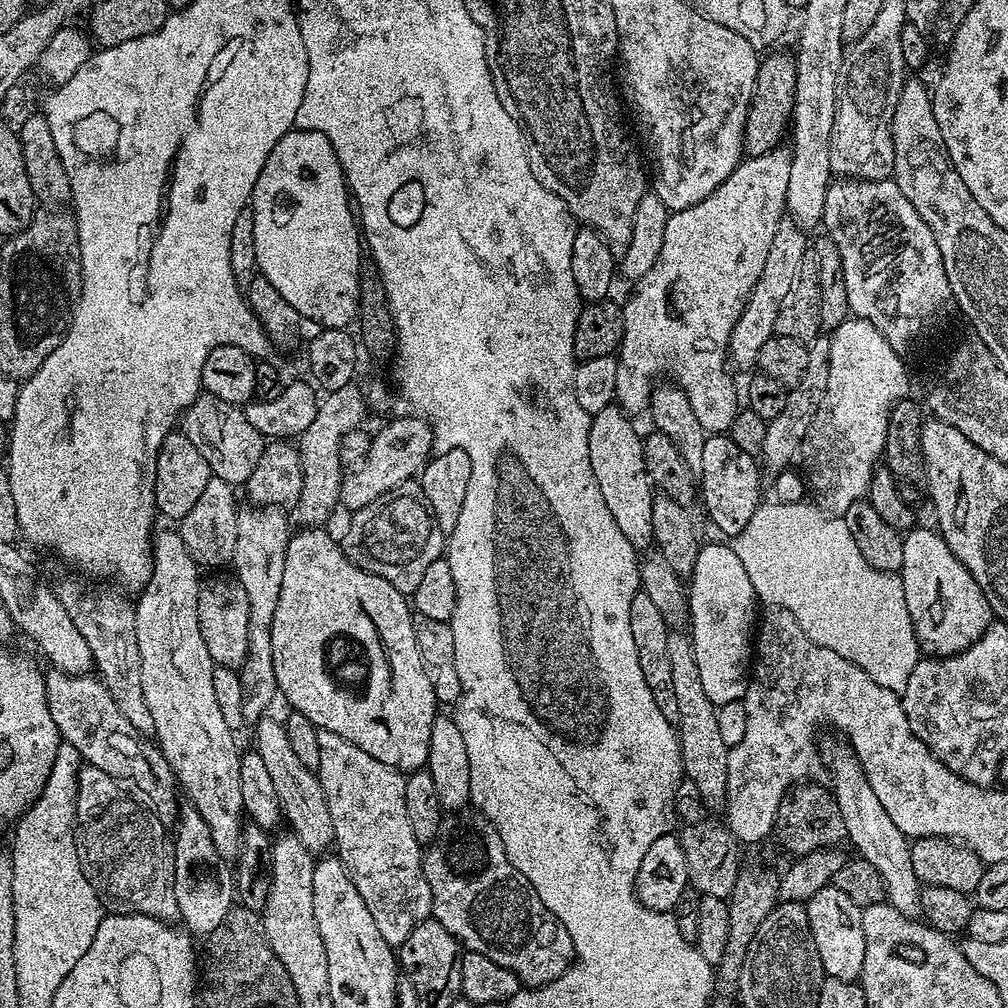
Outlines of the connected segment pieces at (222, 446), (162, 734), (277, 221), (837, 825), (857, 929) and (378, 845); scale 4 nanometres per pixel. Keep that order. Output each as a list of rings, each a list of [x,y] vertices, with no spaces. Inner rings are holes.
[[[201,394],[189,408],[184,409],[182,430],[202,453],[202,458],[206,458],[206,466],[210,466],[213,476],[233,486],[247,485],[250,474],[254,474],[254,466],[258,466],[258,458],[262,458],[266,438],[250,426],[243,407]]]
[[[157,531],[152,542],[152,573],[139,593],[140,601],[137,599],[134,604],[138,654],[142,654],[142,694],[146,694],[146,707],[154,718],[155,743],[176,775],[176,783],[182,789],[187,803],[195,806],[198,814],[202,814],[206,826],[210,826],[210,838],[214,838],[218,854],[225,858],[234,858],[240,853],[240,836],[246,823],[238,775],[241,749],[236,748],[232,728],[220,709],[216,676],[212,673],[214,663],[206,650],[198,624],[201,581],[201,569],[194,562],[194,558],[190,558],[190,550],[186,550],[179,531]]]
[[[305,128],[285,132],[274,150],[270,150],[258,174],[250,211],[254,218],[254,254],[259,275],[265,276],[270,286],[274,286],[305,321],[313,320],[321,329],[347,329],[348,323],[357,319],[360,304],[362,232],[350,203],[348,182],[330,138],[326,138],[324,132]]]
[[[801,782],[793,784],[782,798],[776,811],[775,835],[780,835],[780,844],[793,857],[799,858],[823,848],[835,849],[848,840],[846,822],[842,822],[842,810],[838,810],[836,797],[818,784]]]
[[[831,886],[818,890],[806,902],[810,918],[810,934],[818,946],[825,977],[829,980],[859,981],[862,962],[866,959],[866,934],[862,934],[862,909],[842,890]]]
[[[318,731],[318,758],[320,759],[318,773],[320,785],[326,794],[326,806],[330,806],[330,818],[334,818],[334,834],[336,835],[334,844],[337,849],[340,847],[338,849],[340,861],[346,866],[354,886],[358,886],[358,894],[362,894],[362,902],[366,902],[366,910],[370,910],[374,923],[378,925],[378,931],[382,933],[382,938],[386,938],[388,944],[399,946],[402,942],[406,942],[406,938],[410,938],[410,930],[414,930],[414,926],[418,926],[423,920],[429,919],[432,915],[430,886],[424,877],[422,845],[418,842],[418,838],[414,838],[414,829],[410,827],[410,817],[406,815],[405,773],[398,771],[396,768],[386,766],[386,762],[378,762],[378,758],[370,758],[370,754],[366,754],[366,750],[358,750],[358,746],[346,742],[346,738],[338,738],[338,734],[333,732]]]

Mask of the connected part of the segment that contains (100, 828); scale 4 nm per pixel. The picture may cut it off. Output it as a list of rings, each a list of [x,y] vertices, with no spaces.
[[[91,766],[81,767],[80,777],[76,783],[76,823],[74,825],[74,847],[78,854],[78,862],[82,874],[88,880],[90,886],[94,886],[94,894],[98,894],[100,905],[109,913],[117,916],[125,916],[126,914],[134,914],[135,916],[149,916],[155,920],[163,920],[172,922],[180,915],[178,910],[178,902],[174,898],[174,850],[176,849],[173,837],[170,835],[169,829],[158,818],[158,814],[154,814],[154,810],[148,804],[147,800],[141,792],[131,788],[129,784],[123,784],[120,780],[110,778],[110,774],[102,774],[102,770]]]

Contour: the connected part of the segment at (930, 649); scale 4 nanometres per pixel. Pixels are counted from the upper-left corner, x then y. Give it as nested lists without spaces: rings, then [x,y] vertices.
[[[917,526],[904,536],[902,546],[902,566],[899,570],[899,578],[902,582],[902,590],[906,590],[906,610],[910,610],[910,618],[914,622],[916,637],[921,649],[929,657],[952,656],[969,648],[993,623],[994,617],[990,610],[990,602],[986,602],[986,594],[982,594],[982,586],[974,582],[970,570],[954,558],[954,550],[946,546],[944,537],[935,527],[923,528]]]

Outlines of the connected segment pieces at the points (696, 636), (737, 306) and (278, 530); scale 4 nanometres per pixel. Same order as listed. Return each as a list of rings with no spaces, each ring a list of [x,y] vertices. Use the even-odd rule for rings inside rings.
[[[705,543],[698,554],[692,575],[686,584],[688,593],[688,624],[694,646],[694,662],[698,662],[698,674],[702,677],[702,690],[714,705],[741,702],[748,693],[750,669],[754,663],[754,633],[758,627],[758,601],[754,586],[746,574],[746,566],[738,559],[738,554],[725,544]]]
[[[784,146],[770,150],[761,156],[748,156],[741,159],[740,164],[730,174],[730,178],[726,178],[726,182],[722,182],[722,186],[718,186],[718,190],[714,190],[706,198],[702,198],[702,202],[669,215],[664,227],[664,241],[662,242],[660,257],[656,259],[654,266],[650,266],[650,270],[646,270],[646,274],[641,280],[635,281],[633,288],[636,289],[633,290],[632,297],[626,302],[623,301],[622,304],[624,309],[624,337],[618,349],[617,388],[614,400],[625,412],[637,414],[636,412],[642,411],[643,408],[645,411],[652,399],[654,385],[663,378],[665,381],[675,384],[676,387],[681,388],[687,394],[690,398],[690,406],[694,406],[694,415],[698,417],[698,422],[702,422],[705,433],[724,434],[731,429],[738,411],[738,405],[736,405],[736,384],[732,381],[731,374],[728,373],[728,368],[730,369],[728,343],[734,326],[754,290],[754,282],[758,282],[758,278],[762,274],[762,266],[766,266],[766,254],[770,251],[770,242],[774,242],[774,234],[778,230],[780,221],[785,219],[786,190],[790,186],[791,166],[792,153]]]
[[[247,506],[241,507],[236,513],[238,518],[238,542],[234,542],[234,558],[232,559],[231,567],[234,569],[234,575],[240,580],[242,587],[246,590],[247,601],[249,602],[249,648],[245,656],[244,664],[238,669],[240,675],[240,688],[244,691],[244,701],[240,704],[240,712],[245,716],[249,722],[255,722],[265,715],[264,712],[272,704],[272,699],[277,699],[278,689],[276,686],[276,679],[274,678],[274,654],[270,646],[270,634],[272,633],[272,623],[274,622],[274,610],[278,610],[278,594],[282,594],[282,570],[286,566],[286,546],[288,545],[288,538],[290,535],[290,527],[288,528],[288,520],[283,511],[278,508],[265,508],[263,506]]]

